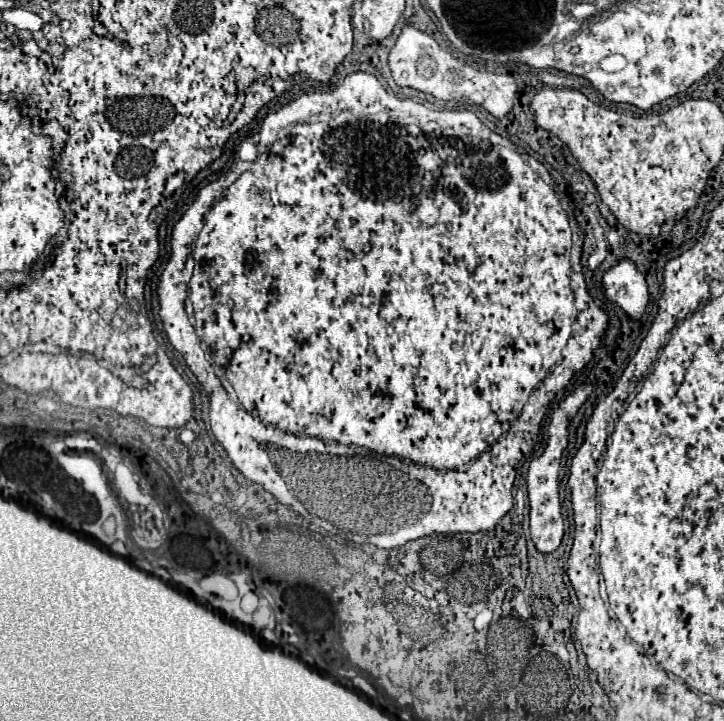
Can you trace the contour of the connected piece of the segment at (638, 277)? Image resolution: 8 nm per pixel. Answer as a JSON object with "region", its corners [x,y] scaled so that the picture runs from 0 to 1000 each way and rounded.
{"region":[[[859,361],[831,383],[837,411],[854,422],[870,441],[884,441],[895,422],[895,397],[890,383],[867,361]]]}

